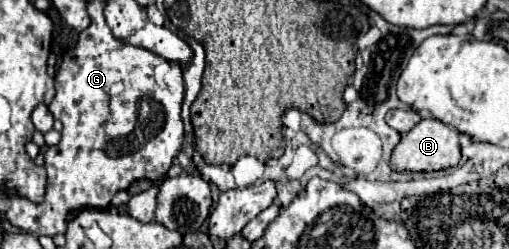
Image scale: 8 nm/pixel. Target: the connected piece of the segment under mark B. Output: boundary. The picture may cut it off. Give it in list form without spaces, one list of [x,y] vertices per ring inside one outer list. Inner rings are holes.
[[[422,119],[416,127],[412,127],[406,135],[402,135],[400,143],[392,151],[390,167],[394,171],[440,171],[456,167],[460,161],[460,145],[458,131],[436,119]]]

